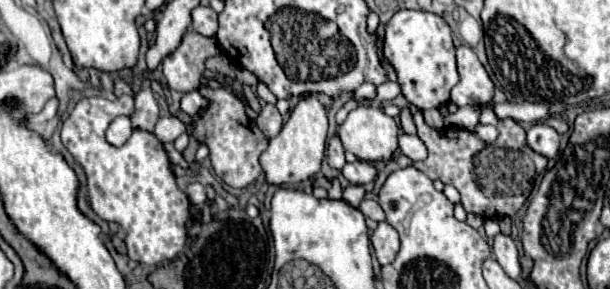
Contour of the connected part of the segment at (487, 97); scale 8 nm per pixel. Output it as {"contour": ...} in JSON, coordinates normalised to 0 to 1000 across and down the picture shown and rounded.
{"contour":[[[754,156],[748,170],[751,204],[751,253],[754,280],[741,301],[738,356],[748,370],[777,363],[777,370],[797,370],[807,356],[810,336],[810,287],[790,218],[784,211],[780,183],[767,156]]]}

